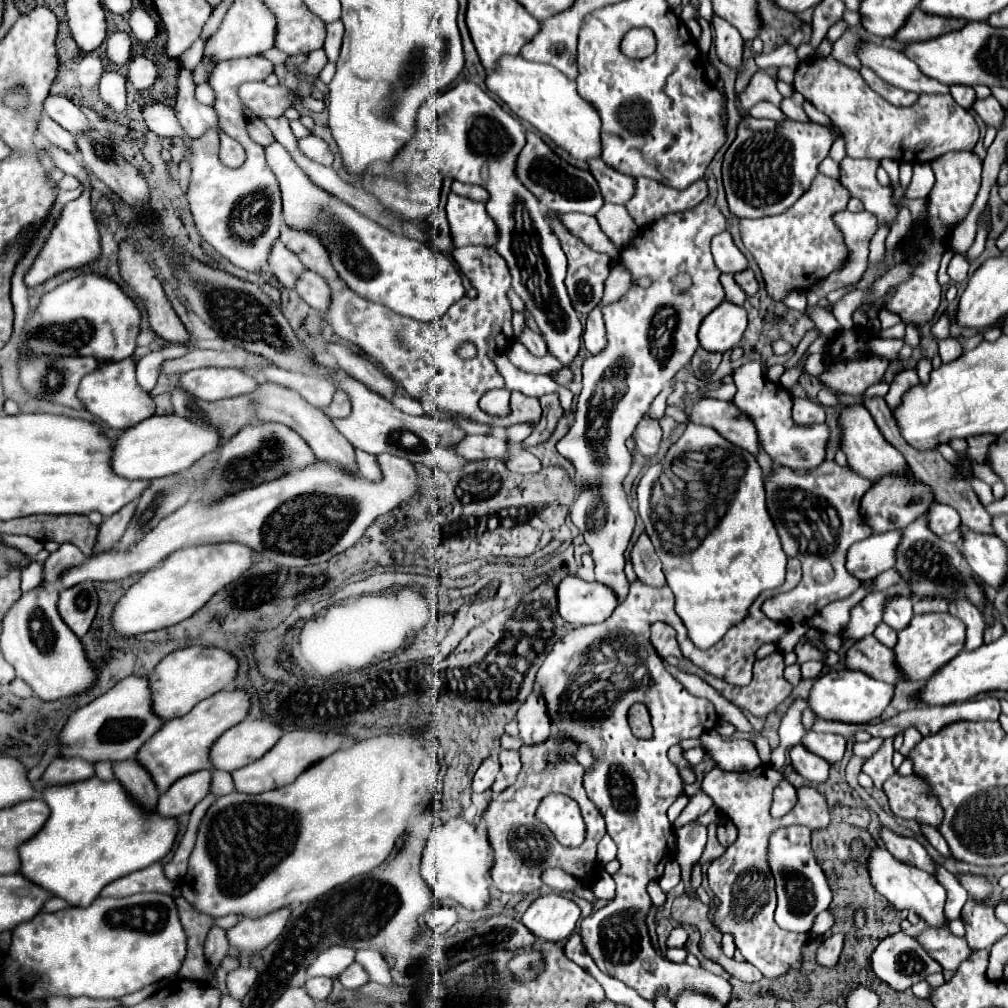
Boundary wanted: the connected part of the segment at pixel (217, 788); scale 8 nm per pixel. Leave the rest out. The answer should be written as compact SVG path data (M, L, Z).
M215 770L213 772L213 780L211 780L211 792L215 796L225 796L225 794L231 794L235 788L233 788L233 780L231 780L231 774L227 772L221 772L221 770Z

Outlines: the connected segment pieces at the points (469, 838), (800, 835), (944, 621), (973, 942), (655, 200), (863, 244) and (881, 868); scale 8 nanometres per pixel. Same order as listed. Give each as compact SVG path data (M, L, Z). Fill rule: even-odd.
M453 818L447 824L435 826L429 834L423 860L421 860L421 874L429 882L435 898L439 902L443 900L455 900L463 904L469 910L485 908L489 900L489 884L485 880L485 874L489 872L493 864L493 852L485 838L485 834L471 824Z
M787 826L775 830L769 844L769 864L775 876L775 890L779 900L775 910L775 922L783 930L791 930L791 932L809 932L815 916L831 904L831 890L827 886L823 870L819 868L813 856L809 838L811 838L809 828Z
M923 614L913 616L909 628L897 632L897 644L893 654L897 656L897 668L909 676L909 682L925 682L933 672L937 672L943 664L955 658L963 650L965 642L965 626L949 616L949 614Z
M967 900L961 920L967 932L965 940L973 950L991 948L995 940L1007 934L1007 926L995 916L993 904L977 904L975 900Z
M637 178L635 196L625 204L637 226L649 226L671 212L683 212L695 208L707 196L705 180L693 182L685 190L669 188L653 178Z
M843 210L843 212L837 212L837 214L833 216L833 222L837 224L837 228L839 228L841 234L843 234L843 240L845 240L845 246L847 246L847 260L845 260L845 264L843 264L837 272L831 272L829 276L825 276L825 280L817 280L817 284L813 284L813 288L809 288L809 292L807 292L807 314L813 318L813 322L817 324L817 328L819 328L819 322L823 322L823 326L821 326L819 330L821 330L821 334L825 334L825 336L829 336L829 338L835 338L835 334L841 332L841 326L839 326L839 322L835 320L835 316L831 316L831 312L821 310L817 304L819 304L819 300L825 298L829 292L833 292L833 290L837 290L837 288L843 288L843 286L847 286L847 284L855 284L855 282L863 276L863 272L865 272L865 268L867 268L867 254L869 254L867 246L869 246L869 240L873 238L873 234L877 232L877 220L875 220L875 216L869 214L869 212L853 214L853 212Z
M877 848L871 852L869 874L871 874L871 882L873 882L875 890L879 894L883 894L891 902L891 906L895 906L899 910L903 910L903 908L915 910L929 926L935 926L935 928L939 928L945 922L945 916L943 916L945 888L937 880L933 880L933 876L895 860L885 848Z

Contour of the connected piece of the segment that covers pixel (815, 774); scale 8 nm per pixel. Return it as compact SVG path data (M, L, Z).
M797 744L791 748L789 752L791 756L791 764L795 768L795 772L799 776L803 776L805 780L813 782L813 784L821 784L829 778L829 764L827 760L813 756L809 750L805 750L803 744Z

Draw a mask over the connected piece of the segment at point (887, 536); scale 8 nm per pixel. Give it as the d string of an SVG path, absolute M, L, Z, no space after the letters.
M885 532L853 544L853 548L849 548L847 552L845 564L849 568L849 574L853 574L861 582L867 582L893 568L899 540L901 532Z

